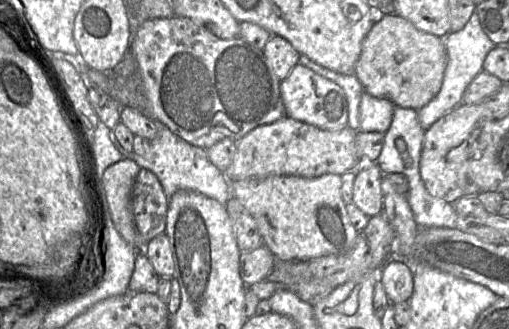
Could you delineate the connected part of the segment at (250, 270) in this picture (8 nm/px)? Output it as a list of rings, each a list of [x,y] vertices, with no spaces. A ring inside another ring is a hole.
[[[265,245],[253,251],[240,252],[240,256],[240,276],[247,287],[267,278],[274,270],[276,258]]]

